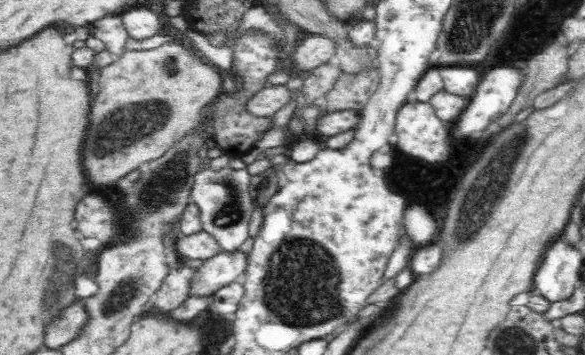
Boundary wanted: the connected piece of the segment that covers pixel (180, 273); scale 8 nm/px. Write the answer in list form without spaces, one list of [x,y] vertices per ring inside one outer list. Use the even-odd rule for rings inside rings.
[[[182,266],[171,269],[164,278],[163,285],[150,297],[148,306],[154,311],[172,312],[178,308],[189,296],[190,278],[194,276],[194,269]]]

